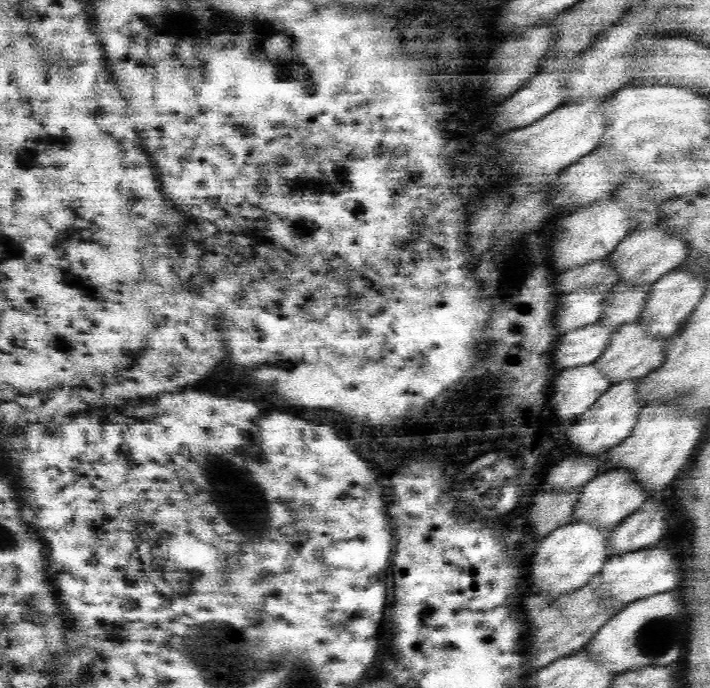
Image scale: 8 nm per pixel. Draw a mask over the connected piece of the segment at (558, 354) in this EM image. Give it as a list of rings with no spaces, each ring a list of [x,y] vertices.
[[[598,322],[561,334],[554,353],[556,368],[574,368],[596,362],[606,350],[612,333],[612,330]]]

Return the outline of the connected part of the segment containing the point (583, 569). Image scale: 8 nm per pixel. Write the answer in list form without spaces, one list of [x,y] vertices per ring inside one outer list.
[[[573,521],[574,524],[562,526],[554,530],[550,536],[542,540],[536,548],[534,562],[532,562],[532,582],[538,590],[546,592],[548,596],[560,596],[564,592],[572,592],[581,586],[595,582],[604,563],[609,559],[606,553],[606,542],[615,526],[608,529],[596,529],[594,525],[584,521]]]

